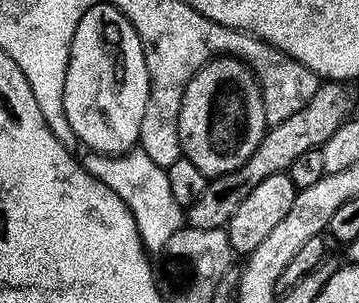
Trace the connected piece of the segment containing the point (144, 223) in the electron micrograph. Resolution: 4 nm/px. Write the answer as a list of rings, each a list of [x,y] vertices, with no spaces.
[[[138,146],[131,152],[115,156],[100,154],[95,159],[93,164],[87,165],[89,174],[102,181],[110,190],[114,190],[114,194],[118,194],[120,201],[130,210],[145,249],[152,254],[163,253],[170,242],[170,234],[186,224],[185,209],[176,204],[174,194],[170,194],[166,169],[153,162]]]

